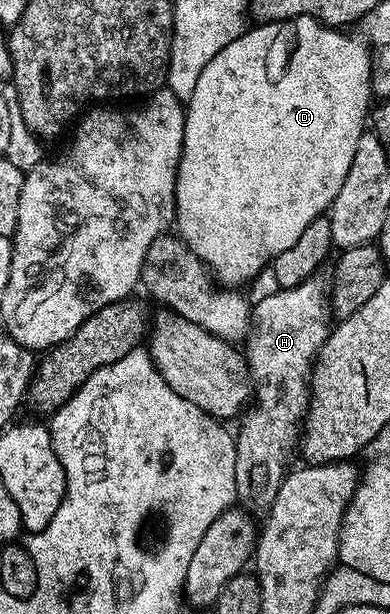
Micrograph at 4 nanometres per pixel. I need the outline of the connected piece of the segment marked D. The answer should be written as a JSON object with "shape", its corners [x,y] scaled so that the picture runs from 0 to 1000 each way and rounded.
{"shape":[[[754,29],[733,36],[679,36],[628,47],[623,55],[528,111],[518,111],[518,124],[508,124],[508,137],[497,137],[497,150],[477,161],[472,181],[472,233],[467,254],[456,267],[451,288],[451,360],[449,379],[469,391],[533,435],[546,454],[574,469],[615,469],[623,459],[679,445],[682,435],[733,404],[746,404],[764,393],[764,384],[795,371],[808,355],[823,353],[849,337],[851,327],[877,313],[877,300],[887,295],[887,280],[897,280],[897,267],[908,267],[908,246],[918,243],[918,228],[938,217],[938,200],[949,192],[949,174],[959,166],[954,151],[954,90],[946,77],[921,60],[900,62],[879,47],[833,42],[808,29]]]}

